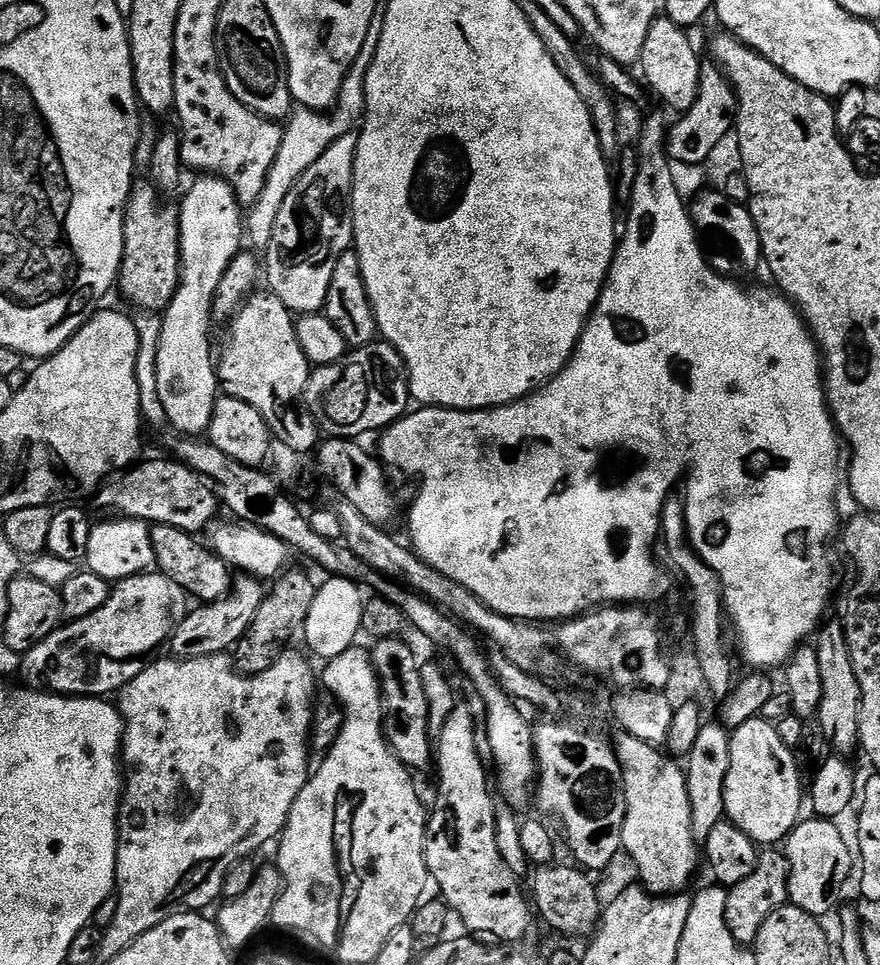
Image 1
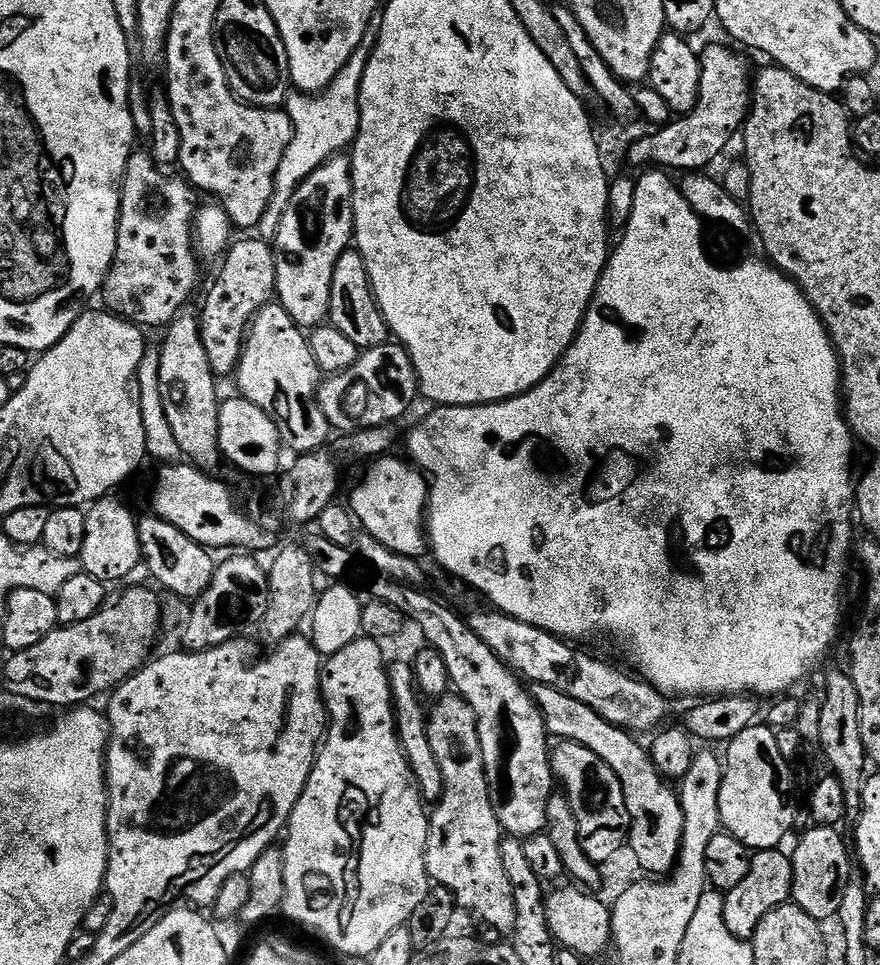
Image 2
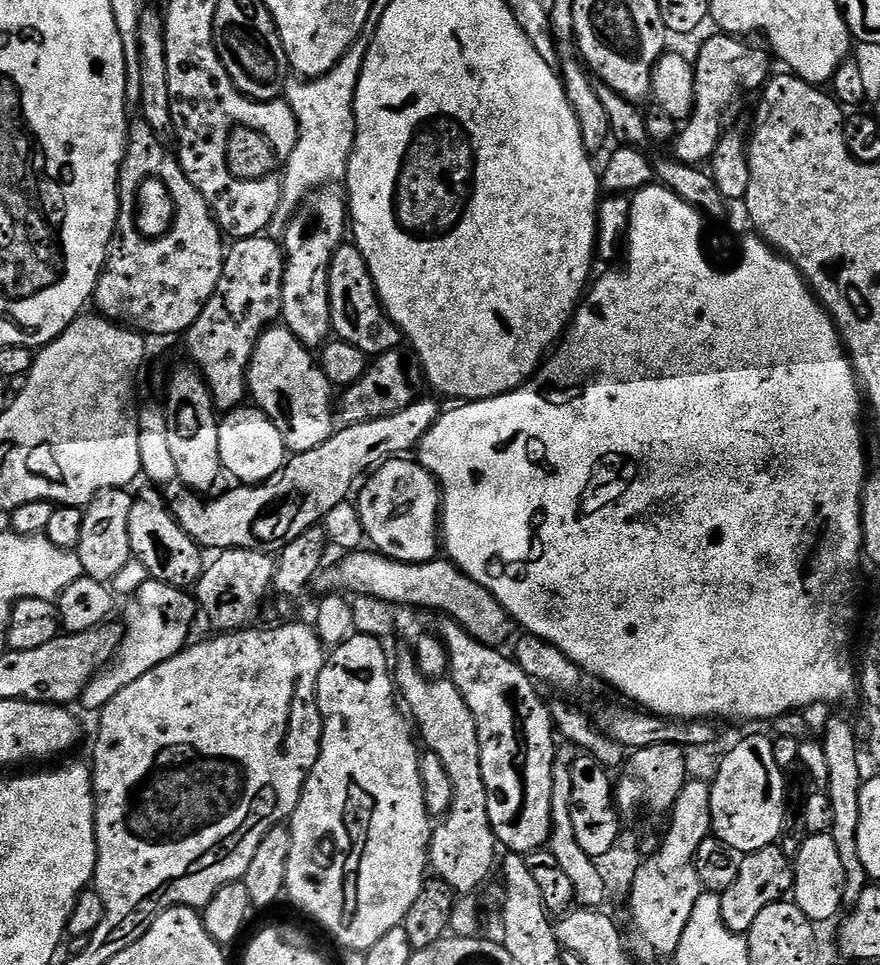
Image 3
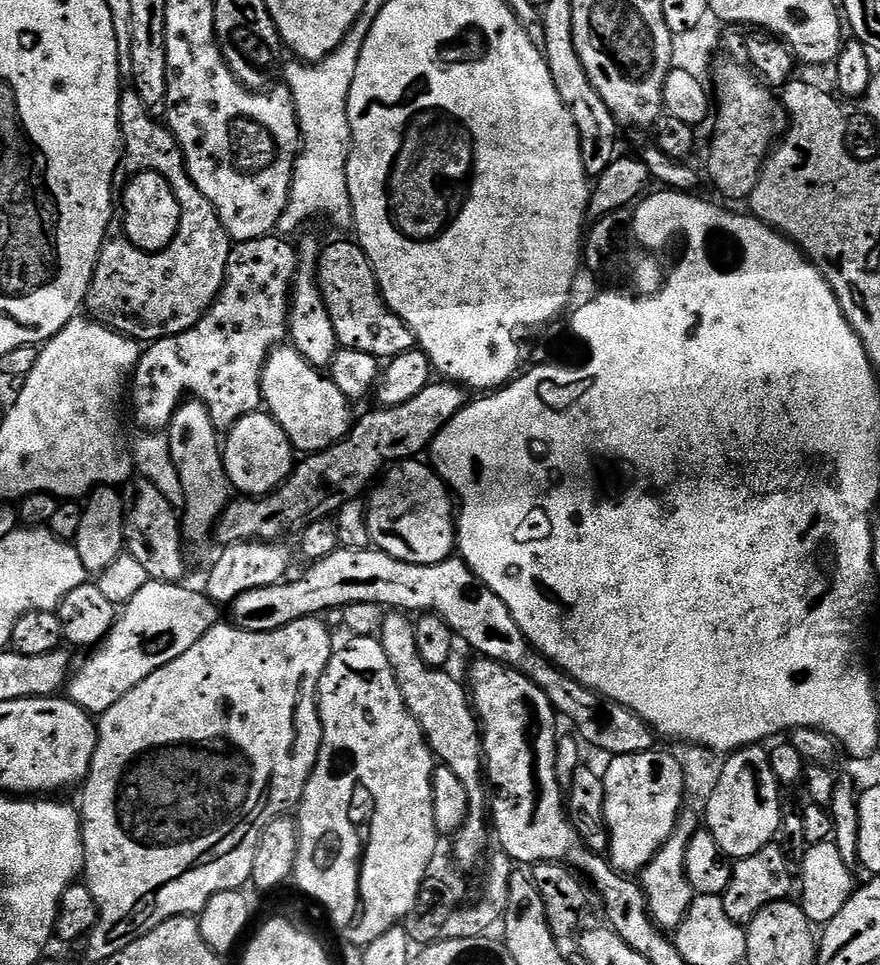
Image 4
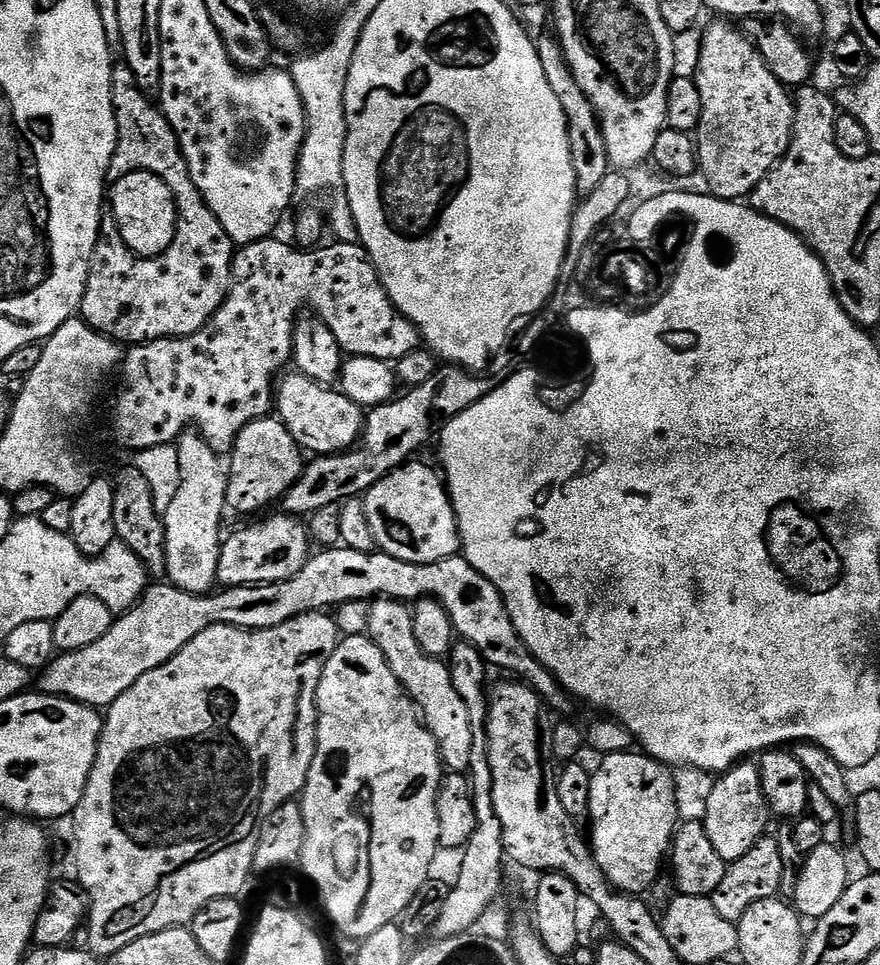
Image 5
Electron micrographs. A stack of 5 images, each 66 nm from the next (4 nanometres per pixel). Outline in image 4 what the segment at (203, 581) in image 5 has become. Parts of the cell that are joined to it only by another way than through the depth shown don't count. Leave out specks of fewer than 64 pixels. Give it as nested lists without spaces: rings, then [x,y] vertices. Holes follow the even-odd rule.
[[[195,398],[181,403],[168,423],[166,435],[170,442],[170,458],[178,470],[178,478],[184,491],[182,503],[182,532],[189,541],[204,540],[213,535],[216,521],[230,503],[230,485],[224,469],[222,440],[206,410],[206,406]]]

